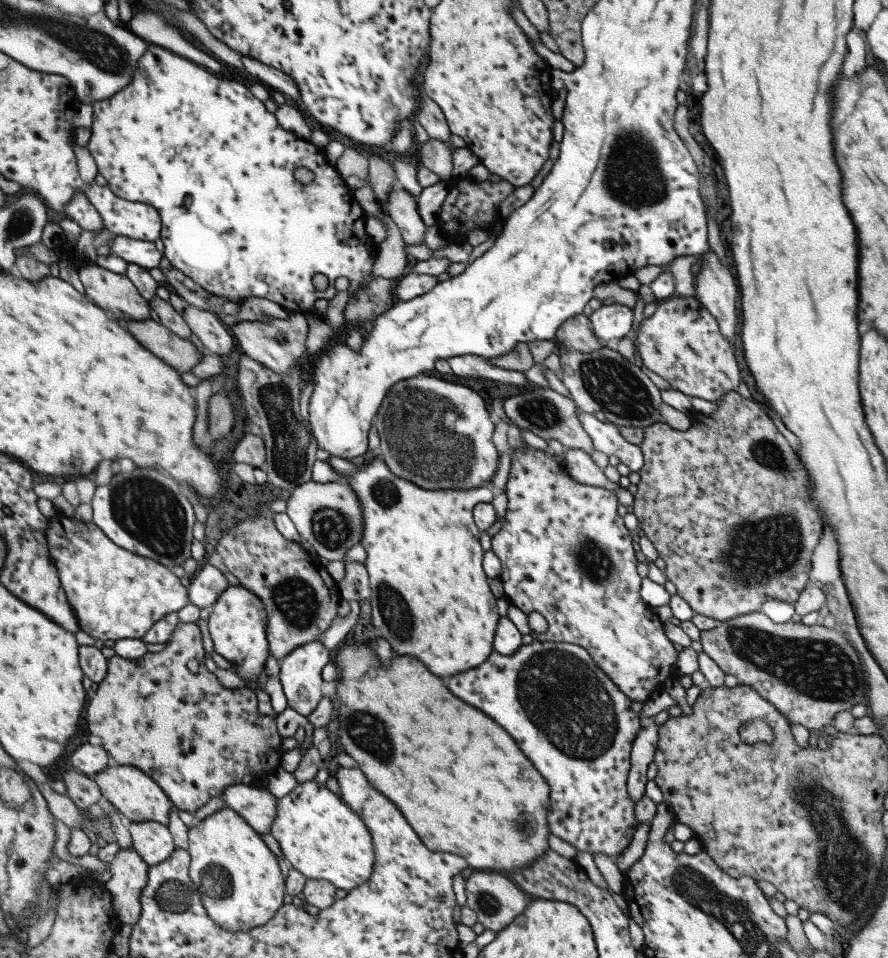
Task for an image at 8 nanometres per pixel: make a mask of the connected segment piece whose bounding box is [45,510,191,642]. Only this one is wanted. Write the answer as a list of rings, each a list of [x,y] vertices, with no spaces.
[[[57,510],[55,514],[51,514],[51,518],[47,518],[45,542],[49,560],[57,568],[57,576],[61,588],[65,590],[67,602],[69,606],[73,606],[73,612],[79,620],[79,628],[95,640],[141,640],[155,622],[159,622],[167,614],[177,614],[183,606],[191,604],[187,590],[179,584],[179,578],[171,574],[167,566],[113,544],[93,522],[87,524],[81,520],[73,520]]]

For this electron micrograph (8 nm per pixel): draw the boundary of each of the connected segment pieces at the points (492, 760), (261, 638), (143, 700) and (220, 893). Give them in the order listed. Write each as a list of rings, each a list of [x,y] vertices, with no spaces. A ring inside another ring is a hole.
[[[349,640],[333,654],[331,662],[341,676],[335,716],[339,716],[343,752],[359,764],[369,784],[399,808],[429,852],[461,856],[479,872],[481,868],[525,870],[549,852],[549,786],[503,728],[477,708],[459,702],[415,658],[393,658],[391,670],[371,670],[369,664],[377,664],[375,654],[367,646]]]
[[[229,586],[209,608],[209,620],[207,628],[213,640],[213,652],[217,652],[221,658],[225,658],[231,664],[231,670],[241,676],[243,680],[259,680],[261,682],[261,670],[265,670],[269,652],[267,642],[267,614],[261,600],[241,586]]]
[[[177,622],[171,640],[165,650],[141,660],[125,660],[111,656],[107,660],[107,674],[97,684],[93,698],[87,702],[85,722],[91,736],[101,738],[101,748],[107,752],[113,764],[133,766],[145,772],[159,788],[165,798],[171,800],[173,808],[187,810],[193,814],[207,804],[209,798],[223,796],[225,788],[239,786],[243,776],[269,776],[281,766],[281,742],[283,736],[277,732],[277,720],[261,716],[257,712],[255,692],[247,688],[227,690],[219,684],[213,672],[207,672],[203,660],[207,652],[201,648],[201,634],[195,622]],[[187,662],[197,662],[197,672],[191,674]]]
[[[223,806],[221,810],[201,820],[193,830],[189,830],[187,854],[191,858],[189,878],[201,892],[201,904],[207,910],[207,916],[213,922],[217,922],[221,928],[247,930],[253,926],[263,926],[283,906],[281,898],[285,894],[285,882],[283,882],[277,858],[267,850],[261,834],[255,832],[235,810]]]

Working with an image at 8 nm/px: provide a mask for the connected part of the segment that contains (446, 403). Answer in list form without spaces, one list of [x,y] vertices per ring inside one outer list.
[[[417,376],[399,380],[389,388],[377,416],[373,418],[373,426],[379,434],[379,452],[383,456],[385,466],[401,480],[407,480],[419,488],[429,492],[435,490],[475,490],[481,488],[483,482],[491,482],[497,472],[499,454],[491,442],[493,424],[489,420],[489,410],[485,402],[475,394],[475,390],[457,386],[451,382],[443,382],[433,376]]]

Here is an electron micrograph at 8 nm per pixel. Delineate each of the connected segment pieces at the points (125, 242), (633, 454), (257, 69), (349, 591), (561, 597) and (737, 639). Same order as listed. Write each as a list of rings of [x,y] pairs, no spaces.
[[[115,236],[113,242],[109,244],[111,254],[119,256],[127,264],[135,264],[139,268],[159,268],[163,254],[155,248],[151,242],[141,242],[141,240],[131,240],[125,236]]]
[[[577,410],[577,418],[581,420],[583,430],[589,434],[589,438],[593,440],[595,450],[603,452],[603,454],[615,454],[619,458],[619,462],[623,462],[631,472],[639,472],[643,468],[643,452],[639,446],[625,442],[617,430],[615,424],[603,424],[595,418],[595,414],[585,414],[581,410]]]
[[[243,56],[241,60],[243,60],[245,70],[251,76],[257,76],[261,80],[261,84],[265,84],[269,88],[275,88],[281,94],[281,98],[285,98],[289,102],[297,102],[299,100],[297,84],[285,72],[279,72],[277,68],[271,68],[267,64],[261,64],[259,60],[255,60],[251,56]]]
[[[345,560],[345,574],[337,582],[339,594],[343,600],[349,602],[359,602],[359,600],[369,600],[371,598],[371,588],[369,588],[369,574],[363,562],[357,560]]]
[[[523,444],[521,448],[515,450],[515,454],[511,456],[511,470],[505,482],[505,494],[507,494],[507,510],[503,516],[503,526],[499,528],[497,534],[491,536],[491,550],[493,554],[501,560],[501,574],[499,574],[499,582],[503,586],[503,596],[509,600],[511,606],[519,608],[525,616],[529,612],[539,612],[545,620],[547,620],[547,630],[543,634],[535,634],[533,640],[537,642],[557,642],[557,644],[577,644],[581,648],[587,650],[587,654],[591,656],[591,660],[597,664],[597,668],[601,668],[601,672],[605,672],[605,676],[609,676],[609,680],[617,686],[619,692],[623,692],[627,696],[627,700],[635,700],[635,702],[645,702],[649,700],[649,696],[653,696],[657,690],[663,690],[665,680],[677,680],[677,652],[673,650],[673,644],[667,640],[665,632],[663,632],[663,622],[659,622],[655,610],[647,604],[643,604],[639,588],[641,588],[641,580],[635,572],[635,558],[633,558],[633,534],[623,526],[623,518],[617,514],[617,494],[613,494],[607,488],[599,488],[599,486],[583,486],[577,484],[561,464],[557,464],[553,460],[551,452],[541,452],[541,450],[533,450],[531,446]]]
[[[749,612],[725,620],[711,630],[703,630],[699,642],[703,644],[701,648],[703,654],[707,654],[725,674],[735,676],[739,684],[751,686],[763,700],[773,704],[783,718],[787,718],[787,724],[791,728],[803,726],[809,734],[813,734],[821,742],[821,746],[827,742],[825,730],[833,726],[833,718],[839,712],[851,712],[855,704],[867,702],[865,698],[869,692],[867,690],[869,684],[865,686],[865,674],[861,662],[847,640],[845,626],[839,622],[835,628],[823,628],[821,622],[815,626],[805,626],[801,622],[791,622],[791,620],[785,624],[777,624],[761,612]]]

